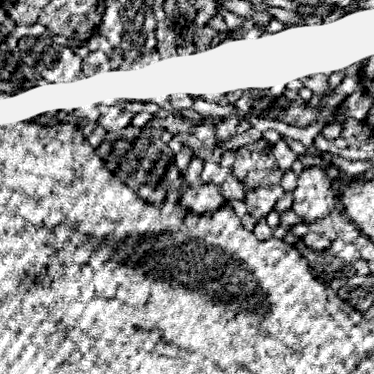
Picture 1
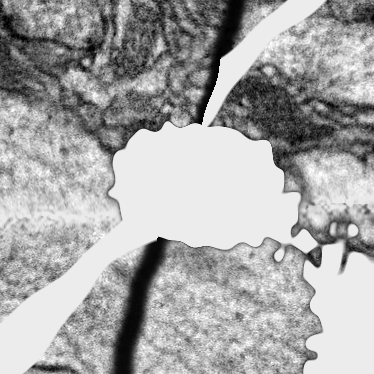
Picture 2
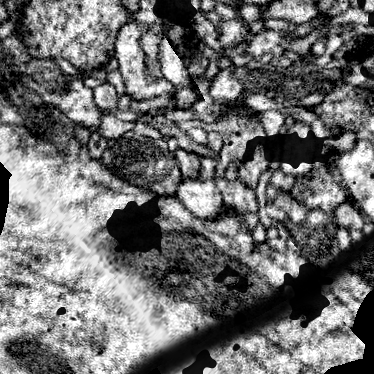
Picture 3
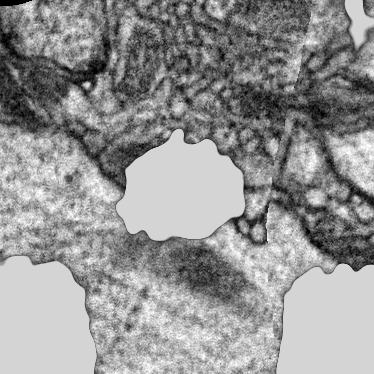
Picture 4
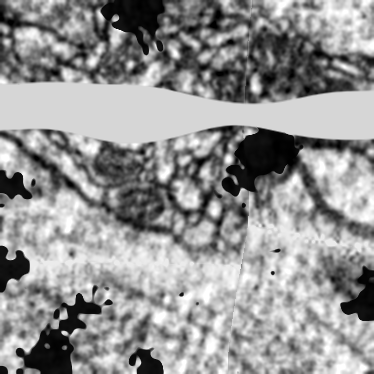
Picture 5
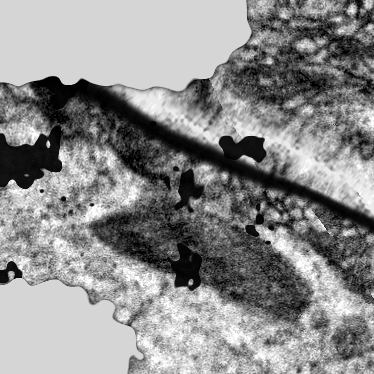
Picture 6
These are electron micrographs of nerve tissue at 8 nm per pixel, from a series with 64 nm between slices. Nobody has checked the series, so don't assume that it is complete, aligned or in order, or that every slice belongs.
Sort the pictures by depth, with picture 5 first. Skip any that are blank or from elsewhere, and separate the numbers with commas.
5, 2, 4, 1, 3, 6

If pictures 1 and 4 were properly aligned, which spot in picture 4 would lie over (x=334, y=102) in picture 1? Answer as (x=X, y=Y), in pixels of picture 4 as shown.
(x=327, y=55)

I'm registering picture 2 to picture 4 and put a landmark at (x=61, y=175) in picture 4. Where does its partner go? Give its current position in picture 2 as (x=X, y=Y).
(x=56, y=147)

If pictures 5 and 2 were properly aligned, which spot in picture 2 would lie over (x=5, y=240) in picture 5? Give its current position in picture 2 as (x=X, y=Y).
(x=21, y=187)

